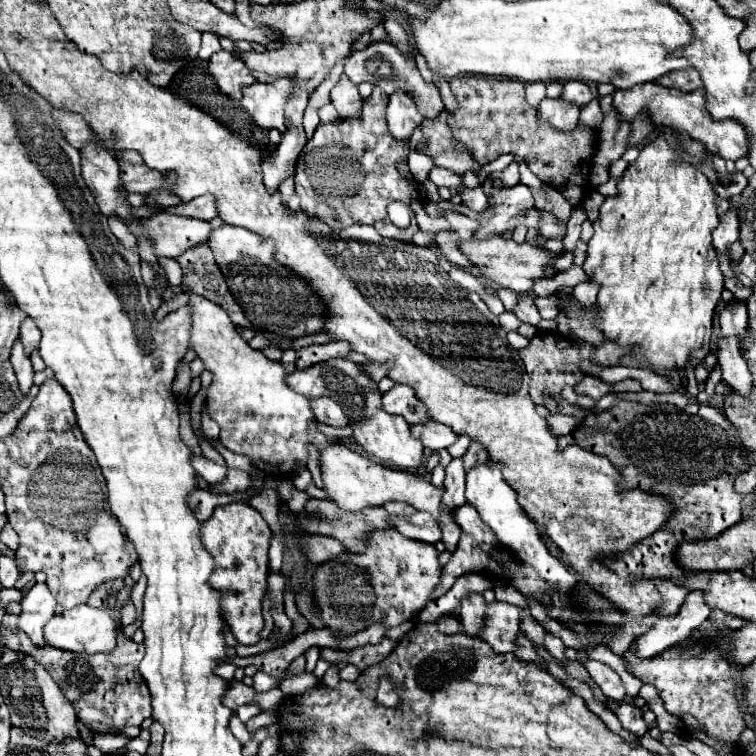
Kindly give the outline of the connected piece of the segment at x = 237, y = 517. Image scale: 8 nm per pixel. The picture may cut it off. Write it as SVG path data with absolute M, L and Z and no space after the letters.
M229 503L223 507L217 507L207 523L203 523L203 545L211 549L211 555L215 557L215 569L209 577L213 589L223 589L223 621L227 621L229 629L233 631L238 643L254 645L260 641L259 633L264 626L261 617L261 601L267 591L267 575L269 575L269 563L267 563L267 549L269 549L271 529L267 521L261 517L257 509L253 509L249 503Z

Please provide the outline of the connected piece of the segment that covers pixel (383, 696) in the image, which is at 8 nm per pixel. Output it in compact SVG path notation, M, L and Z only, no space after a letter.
M381 677L379 689L377 689L377 703L385 705L385 707L395 707L397 701L399 701L399 697L397 697L397 691L391 685L389 677Z

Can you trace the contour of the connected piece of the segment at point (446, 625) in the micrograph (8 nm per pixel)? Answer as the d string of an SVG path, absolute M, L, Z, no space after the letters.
M445 615L445 617L437 619L437 629L439 629L441 633L455 635L455 633L461 633L461 631L463 631L463 625L461 625L461 621L459 621L457 617L453 617L453 615Z

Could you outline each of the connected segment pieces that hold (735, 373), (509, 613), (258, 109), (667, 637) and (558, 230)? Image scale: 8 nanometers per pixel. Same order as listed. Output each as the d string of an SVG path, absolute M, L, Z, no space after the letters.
M723 337L719 339L717 347L717 359L721 365L723 381L737 393L749 395L751 391L751 373L747 369L745 359L739 351L739 339L737 337Z
M493 601L487 605L487 629L483 629L483 641L487 641L495 653L513 653L515 635L519 633L519 607Z
M275 79L273 83L253 83L243 89L241 107L247 111L251 121L261 129L285 129L285 105L293 81Z
M691 591L677 615L659 617L659 621L647 633L637 637L637 645L633 649L635 657L653 657L663 653L667 647L677 645L679 641L687 639L705 619L709 619L709 613L711 611L703 601L703 593Z
M543 211L541 213L541 227L537 229L537 233L545 239L557 239L561 233L565 231L565 225L561 221L557 221L551 213Z

